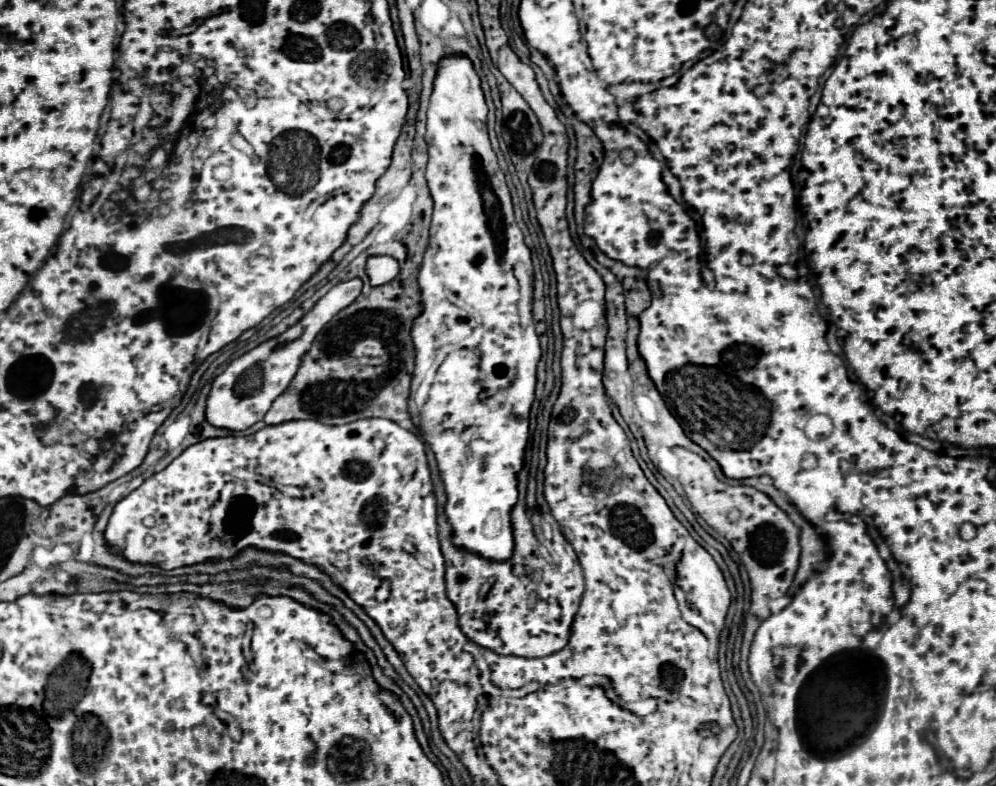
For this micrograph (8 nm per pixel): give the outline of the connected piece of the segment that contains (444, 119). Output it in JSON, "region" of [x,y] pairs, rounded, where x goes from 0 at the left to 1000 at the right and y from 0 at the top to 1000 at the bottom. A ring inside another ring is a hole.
{"region":[[[455,66],[449,69],[441,76],[439,81],[439,97],[437,97],[437,109],[435,109],[435,120],[433,120],[433,130],[431,130],[431,140],[429,140],[429,170],[427,170],[427,181],[429,181],[429,191],[431,191],[431,206],[429,206],[429,234],[433,242],[433,252],[437,257],[435,262],[435,280],[433,280],[433,293],[431,293],[431,313],[427,318],[425,326],[425,336],[421,344],[421,366],[423,366],[423,399],[415,407],[413,415],[413,433],[417,440],[417,471],[413,478],[413,501],[411,501],[411,527],[417,542],[423,545],[425,557],[433,565],[433,573],[439,580],[439,590],[443,598],[443,611],[447,618],[447,628],[449,628],[449,641],[447,641],[447,656],[455,672],[455,692],[471,705],[479,705],[487,712],[495,712],[495,715],[507,715],[515,707],[515,669],[513,669],[513,649],[519,641],[519,603],[525,595],[525,585],[527,585],[527,567],[529,567],[529,557],[531,557],[531,522],[533,514],[537,509],[537,489],[539,489],[539,461],[543,455],[543,440],[541,440],[541,430],[537,425],[537,412],[535,412],[535,333],[533,333],[533,318],[527,313],[525,308],[525,295],[521,293],[517,275],[515,275],[515,260],[513,260],[513,247],[507,232],[507,221],[503,219],[501,209],[499,209],[499,198],[493,191],[493,181],[489,173],[489,132],[487,132],[487,122],[483,115],[483,102],[475,87],[475,79],[463,69],[463,66]],[[469,433],[479,433],[479,438],[475,443],[465,440]],[[507,496],[507,506],[503,519],[499,522],[483,522],[485,519],[485,506],[495,504],[497,499]],[[479,542],[475,560],[467,562],[463,557],[463,550]]]}

